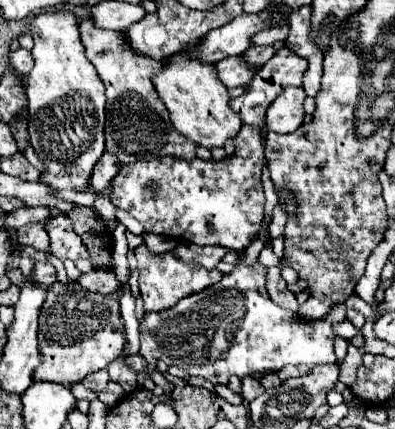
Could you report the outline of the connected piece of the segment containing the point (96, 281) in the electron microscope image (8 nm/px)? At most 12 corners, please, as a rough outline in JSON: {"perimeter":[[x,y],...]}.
{"perimeter":[[112,269],[82,273],[76,283],[84,291],[114,293]]}

